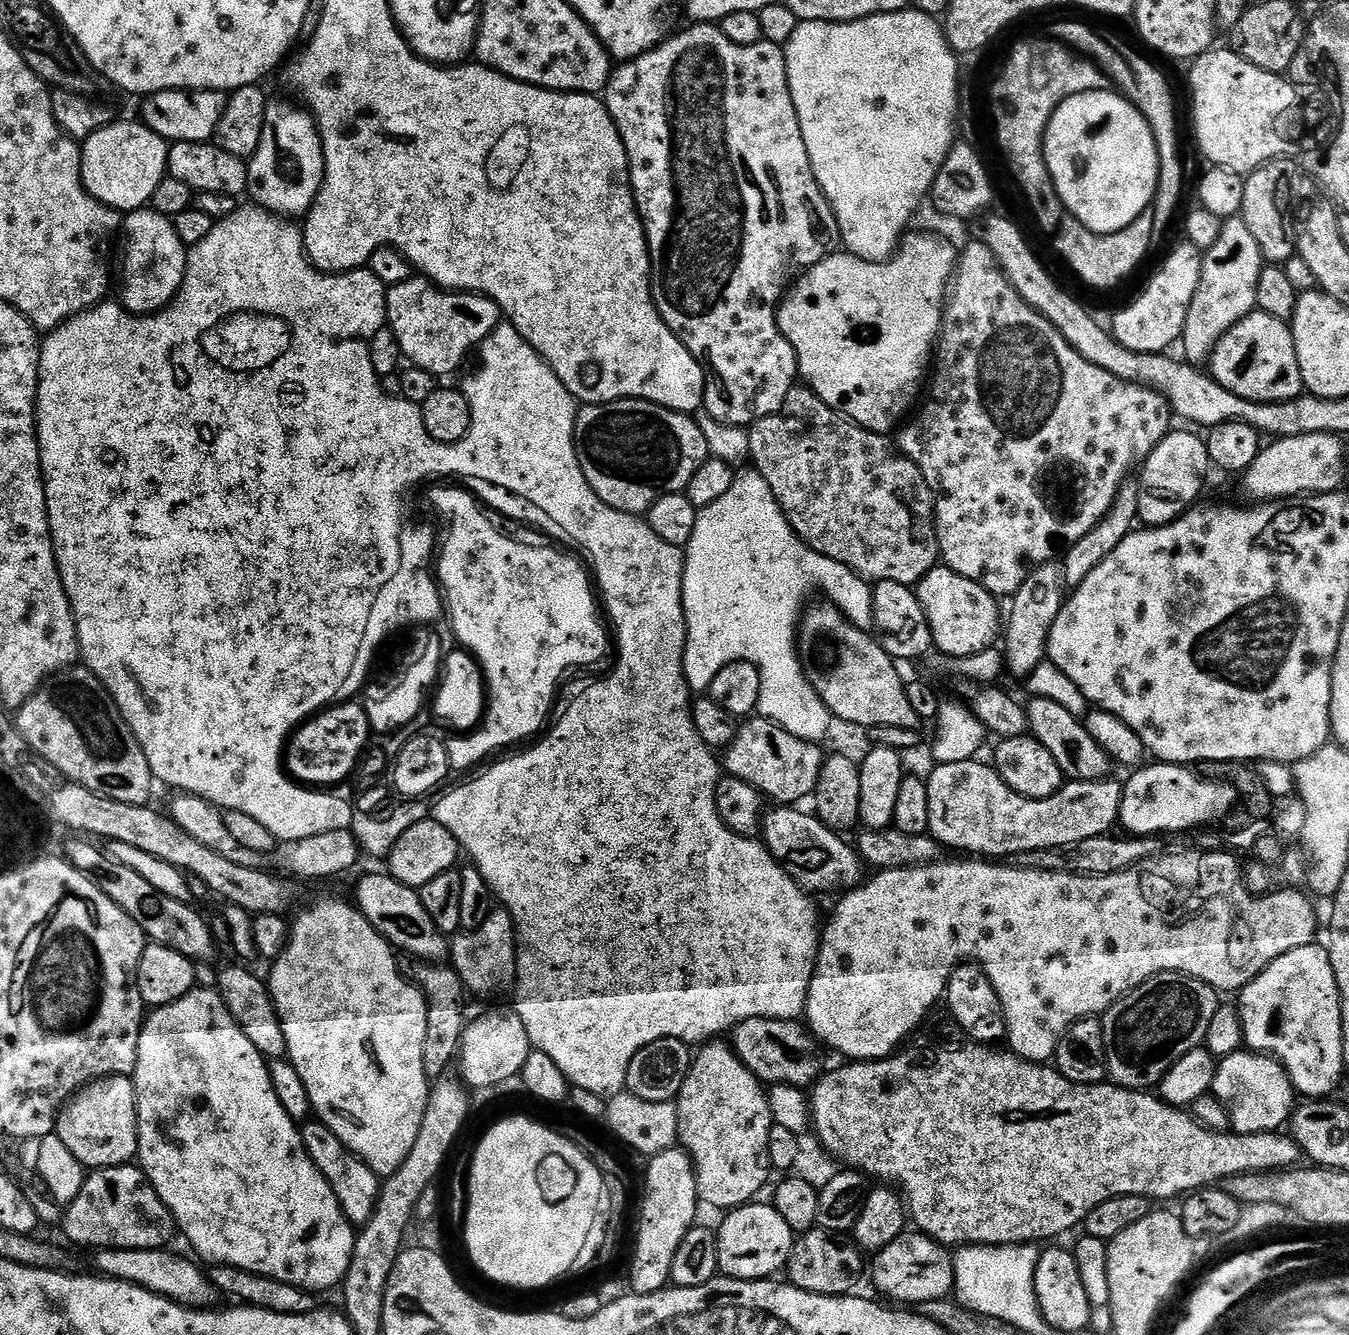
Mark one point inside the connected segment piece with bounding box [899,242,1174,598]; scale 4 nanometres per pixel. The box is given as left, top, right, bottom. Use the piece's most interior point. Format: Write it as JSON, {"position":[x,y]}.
{"position":[1016,479]}

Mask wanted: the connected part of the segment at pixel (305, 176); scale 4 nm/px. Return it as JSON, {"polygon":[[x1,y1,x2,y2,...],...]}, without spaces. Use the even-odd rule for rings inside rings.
{"polygon":[[269,103,262,126,262,142,247,161,247,199,281,218,307,217,324,181,324,151,311,112,292,104]]}

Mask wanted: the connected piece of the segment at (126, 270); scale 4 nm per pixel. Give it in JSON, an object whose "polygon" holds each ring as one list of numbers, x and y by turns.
{"polygon":[[148,206,137,208,122,220,124,257,120,260,118,303,133,316,150,316,170,304,182,286,188,265,189,249,178,238,175,223,150,209]]}

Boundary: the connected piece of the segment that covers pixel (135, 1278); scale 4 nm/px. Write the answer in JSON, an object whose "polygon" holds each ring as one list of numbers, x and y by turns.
{"polygon":[[101,1249,95,1256,95,1266,101,1275,109,1279,122,1280,138,1285,156,1296,173,1300,181,1307,193,1310,208,1310,220,1300,219,1292,212,1282,188,1260,182,1260,163,1249,150,1251,122,1251,120,1249]]}

